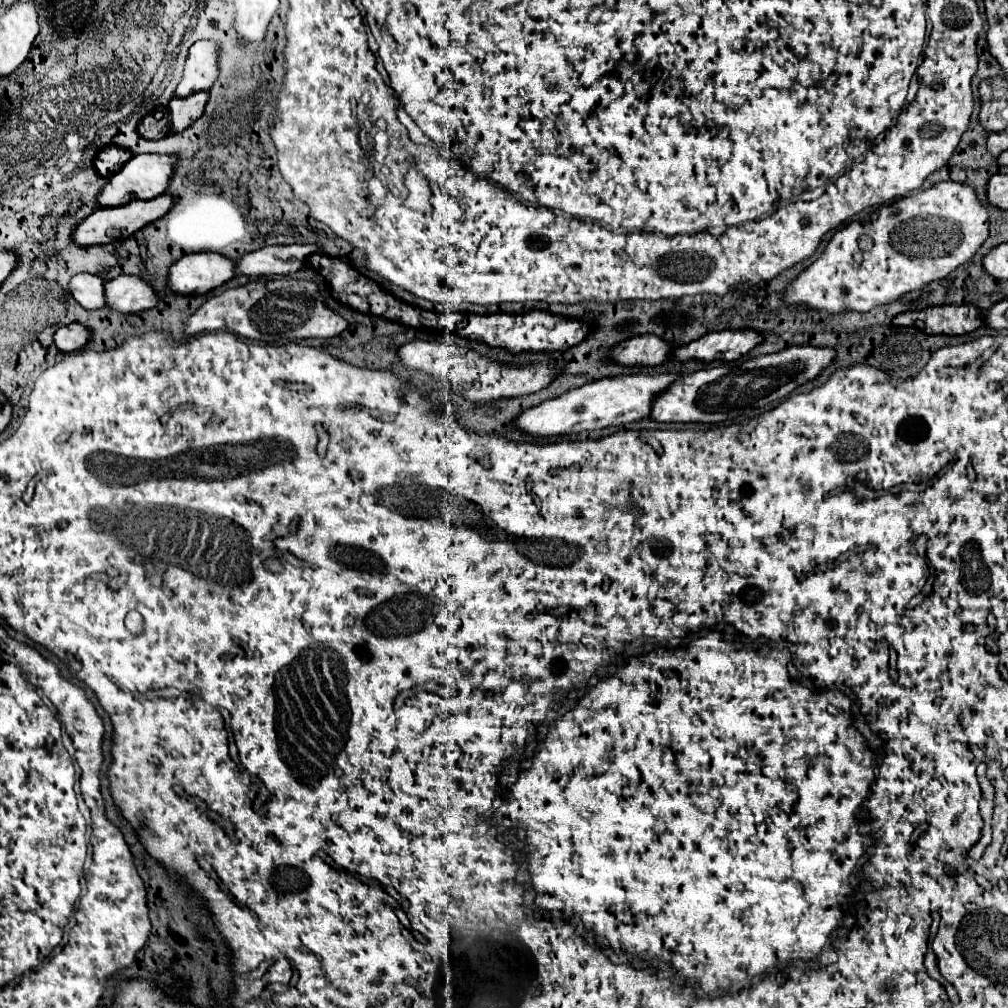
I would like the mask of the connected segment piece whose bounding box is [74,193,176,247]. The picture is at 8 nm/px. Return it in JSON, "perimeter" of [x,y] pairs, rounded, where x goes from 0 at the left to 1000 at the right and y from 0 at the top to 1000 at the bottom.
{"perimeter":[[[163,191],[155,197],[149,199],[141,199],[141,197],[133,197],[131,201],[125,201],[123,205],[101,205],[95,207],[87,217],[83,217],[75,229],[73,229],[73,239],[81,245],[85,243],[103,243],[103,241],[113,241],[113,239],[123,239],[127,235],[131,235],[135,229],[139,229],[141,225],[145,225],[147,221],[153,221],[155,217],[159,217],[161,213],[165,213],[169,209],[169,205],[173,205],[175,195],[169,191]]]}

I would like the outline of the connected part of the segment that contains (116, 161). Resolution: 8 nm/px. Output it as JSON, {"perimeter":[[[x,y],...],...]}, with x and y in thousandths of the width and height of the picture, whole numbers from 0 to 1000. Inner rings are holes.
{"perimeter":[[[107,144],[103,148],[99,148],[99,152],[95,154],[95,168],[101,176],[111,176],[115,170],[119,170],[119,166],[123,166],[125,156],[129,156],[131,150],[117,146],[117,144]]]}

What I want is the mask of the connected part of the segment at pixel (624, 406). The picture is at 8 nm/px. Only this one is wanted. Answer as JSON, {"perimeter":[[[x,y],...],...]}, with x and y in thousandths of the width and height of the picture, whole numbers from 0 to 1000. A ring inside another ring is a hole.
{"perimeter":[[[627,370],[627,372],[599,374],[599,376],[581,380],[573,386],[567,386],[552,396],[540,398],[528,406],[522,406],[512,416],[512,422],[526,432],[548,434],[548,432],[565,432],[565,430],[635,418],[645,412],[647,396],[651,396],[651,390],[655,390],[659,384],[663,384],[663,380],[669,380],[669,378],[671,378],[669,370],[657,370],[657,372]]]}

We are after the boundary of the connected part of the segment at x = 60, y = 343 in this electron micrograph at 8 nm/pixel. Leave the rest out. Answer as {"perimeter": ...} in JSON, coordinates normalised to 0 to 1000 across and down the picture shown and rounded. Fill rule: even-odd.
{"perimeter":[[[71,320],[71,322],[65,322],[65,324],[60,324],[54,332],[54,338],[56,338],[56,344],[63,350],[69,350],[69,348],[79,348],[91,334],[91,328],[79,320]]]}

